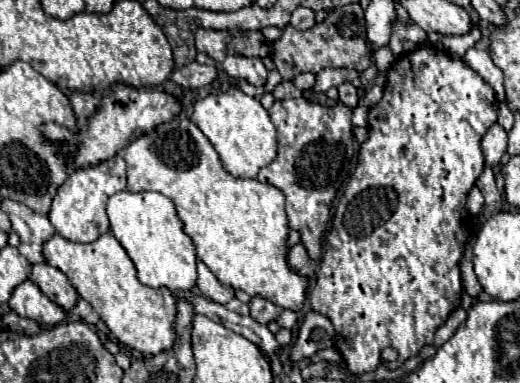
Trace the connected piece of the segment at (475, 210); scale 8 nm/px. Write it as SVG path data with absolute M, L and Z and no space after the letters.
M474 187L474 189L468 193L468 209L470 209L470 213L472 213L472 215L478 215L480 209L482 209L482 205L484 205L484 197L482 197L480 189Z

